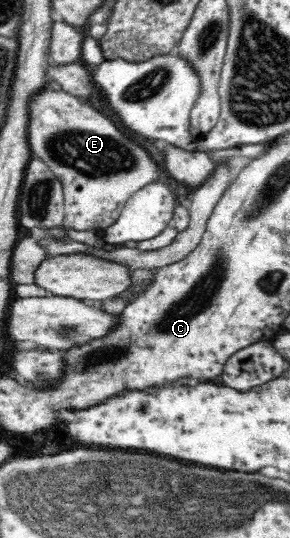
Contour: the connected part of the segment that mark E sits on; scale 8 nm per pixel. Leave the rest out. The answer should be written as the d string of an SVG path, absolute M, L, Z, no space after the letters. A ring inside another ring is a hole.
M46 85L27 99L26 139L32 157L47 165L50 173L58 179L63 189L64 219L66 230L92 231L98 234L106 231L118 220L128 198L147 183L166 178L157 158L134 140L120 132L108 116L94 109L78 96Z

